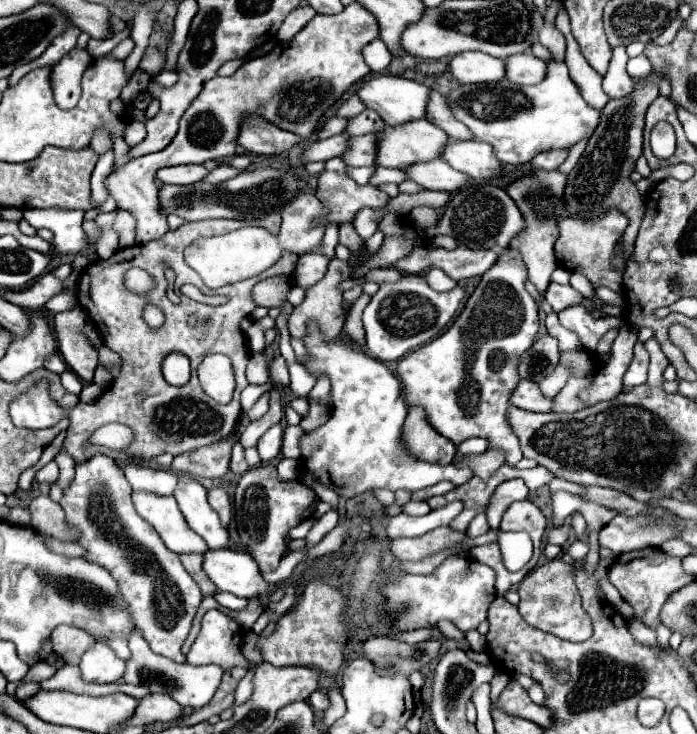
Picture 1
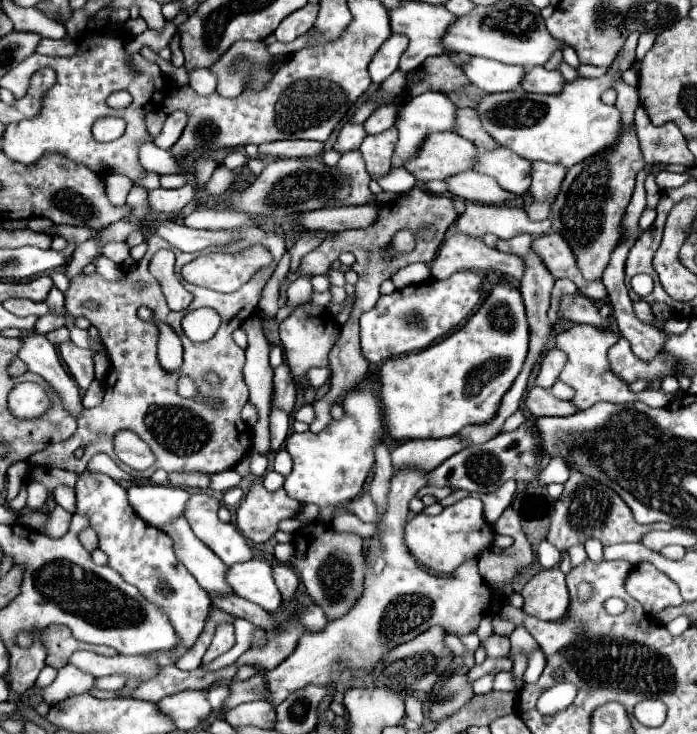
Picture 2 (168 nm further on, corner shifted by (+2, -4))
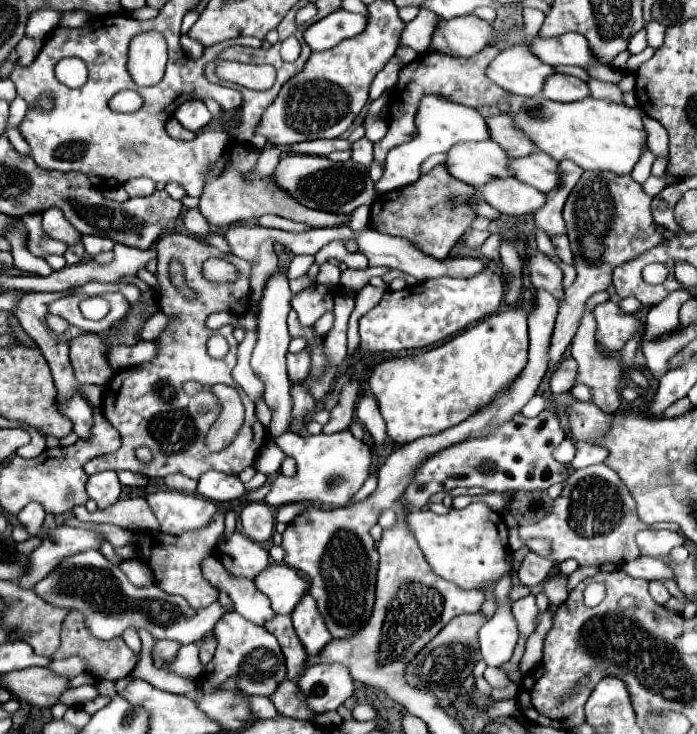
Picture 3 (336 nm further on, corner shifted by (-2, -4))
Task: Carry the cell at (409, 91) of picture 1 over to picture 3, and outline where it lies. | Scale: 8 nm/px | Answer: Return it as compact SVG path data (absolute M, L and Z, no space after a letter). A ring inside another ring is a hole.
M425 96L419 106L421 108L419 108L417 120L415 120L419 132L417 132L417 136L413 140L399 144L399 146L389 150L385 160L383 176L375 184L377 194L391 192L391 190L397 190L397 188L403 188L403 186L409 186L409 184L417 182L417 178L421 176L421 164L433 154L449 152L449 148L453 148L459 142L483 142L483 140L489 140L489 128L487 128L485 118L473 108L449 102L449 100L441 98L441 96Z

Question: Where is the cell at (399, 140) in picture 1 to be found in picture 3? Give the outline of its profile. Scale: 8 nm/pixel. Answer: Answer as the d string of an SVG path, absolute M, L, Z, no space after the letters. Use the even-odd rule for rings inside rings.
M487 140L453 146L445 164L451 176L457 180L463 180L471 186L483 186L487 180L511 176L507 162L507 152L503 152L503 148L499 148L499 144L493 140Z

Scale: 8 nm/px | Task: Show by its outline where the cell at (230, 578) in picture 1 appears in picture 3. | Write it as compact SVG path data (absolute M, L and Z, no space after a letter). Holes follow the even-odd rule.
M271 564L255 578L255 586L269 596L277 614L291 614L309 590L309 582L285 564Z

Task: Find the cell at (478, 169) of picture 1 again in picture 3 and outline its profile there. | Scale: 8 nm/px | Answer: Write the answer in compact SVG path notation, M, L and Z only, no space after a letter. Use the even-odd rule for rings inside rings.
M545 152L531 154L525 158L513 158L509 162L509 168L513 170L517 180L541 192L549 192L559 184L559 162Z

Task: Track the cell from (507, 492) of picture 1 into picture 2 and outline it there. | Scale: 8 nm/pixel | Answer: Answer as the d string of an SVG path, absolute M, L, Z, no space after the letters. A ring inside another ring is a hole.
M499 282L497 286L493 286L481 308L459 330L433 344L431 348L391 358L381 366L381 402L389 436L393 440L445 438L461 432L461 428L465 426L491 422L495 418L495 412L499 410L505 392L511 388L523 368L527 348L529 324L521 292L507 282Z

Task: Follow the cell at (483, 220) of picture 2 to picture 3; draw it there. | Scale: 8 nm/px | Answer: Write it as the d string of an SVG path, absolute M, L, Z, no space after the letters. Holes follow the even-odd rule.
M555 236L555 238L553 238L553 244L555 244L555 248L557 248L559 258L561 258L563 262L575 266L575 258L573 258L573 254L571 254L571 246L569 246L567 236Z

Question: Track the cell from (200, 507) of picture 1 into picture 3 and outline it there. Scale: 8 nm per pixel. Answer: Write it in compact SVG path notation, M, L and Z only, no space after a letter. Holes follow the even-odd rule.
M239 532L225 538L225 546L223 546L223 538L221 538L217 552L223 554L223 556L219 556L219 560L223 562L225 570L231 576L243 576L243 578L255 580L255 576L269 566L267 550Z

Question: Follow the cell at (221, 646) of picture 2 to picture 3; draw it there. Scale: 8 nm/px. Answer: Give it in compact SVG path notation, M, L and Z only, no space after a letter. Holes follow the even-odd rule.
M227 612L215 626L213 636L217 638L217 652L213 660L205 666L207 680L213 686L221 686L225 680L235 678L237 688L247 694L259 694L259 696L271 696L275 688L283 682L287 676L285 668L285 656L281 652L281 646L277 638L267 632L265 628L259 628L239 616L237 612ZM267 676L267 678L265 678Z

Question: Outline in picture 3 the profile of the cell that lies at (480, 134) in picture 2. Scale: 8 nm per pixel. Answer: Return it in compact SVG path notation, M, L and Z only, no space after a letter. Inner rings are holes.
M511 114L491 116L487 118L487 124L491 130L491 140L501 144L511 158L521 158L537 152L535 144L531 144L531 140L527 140L527 136L515 126Z

